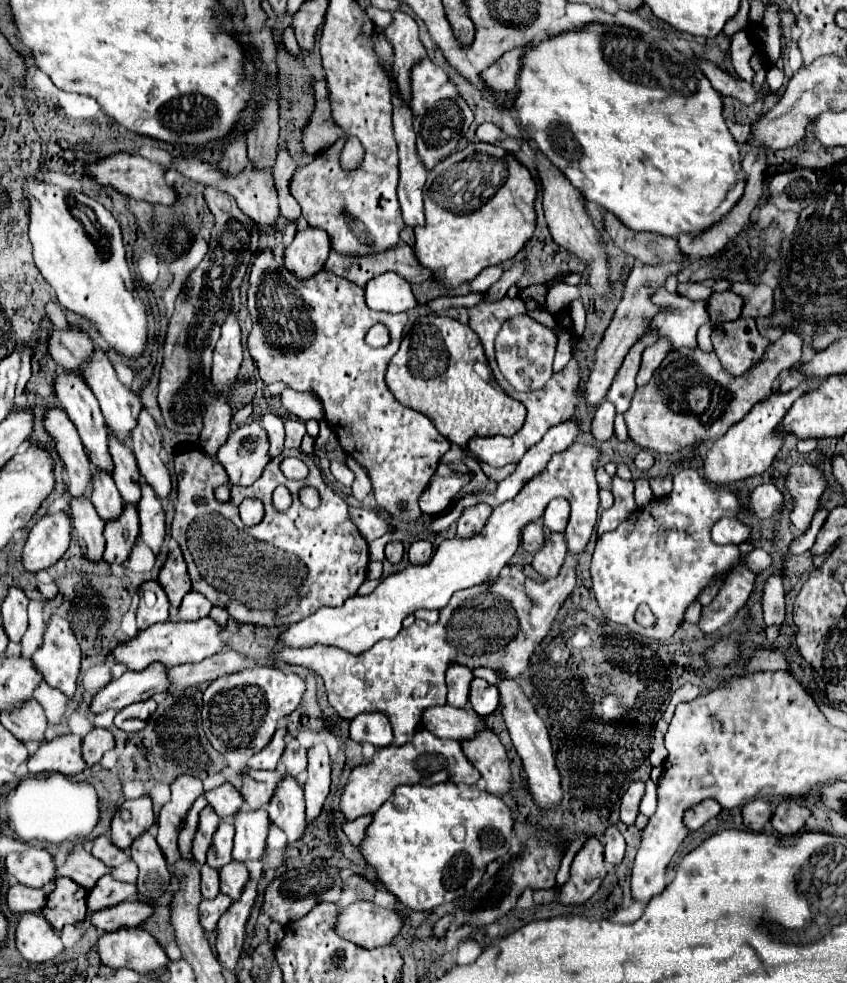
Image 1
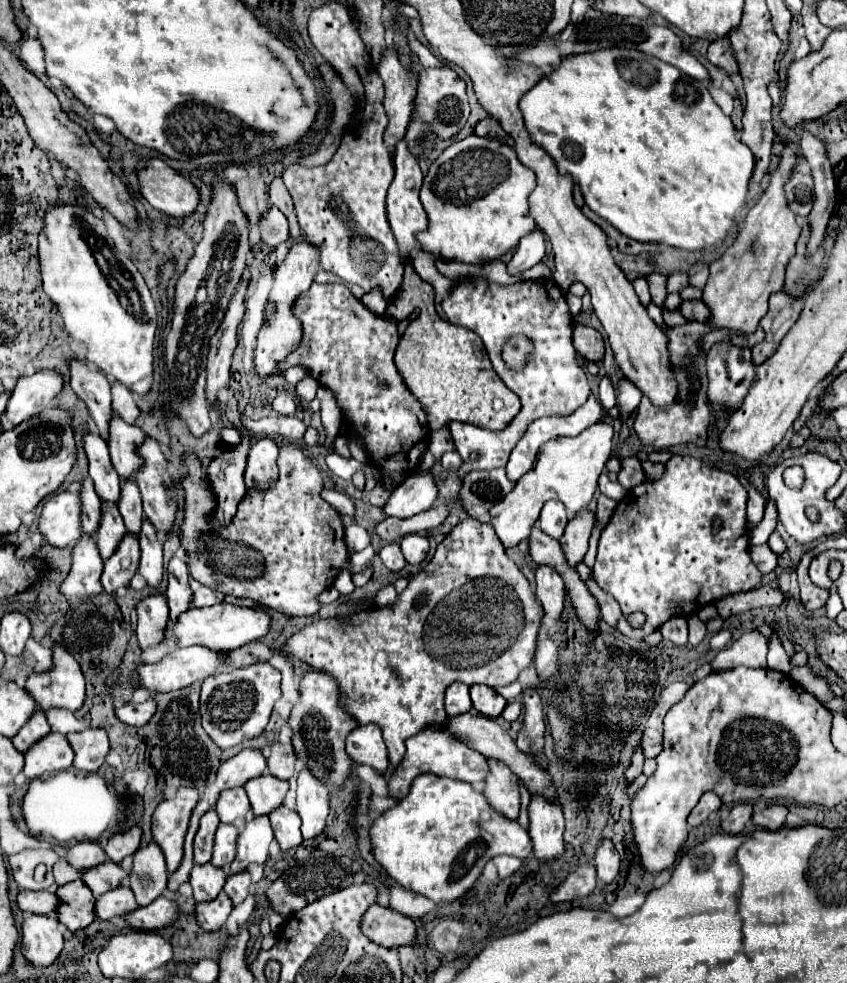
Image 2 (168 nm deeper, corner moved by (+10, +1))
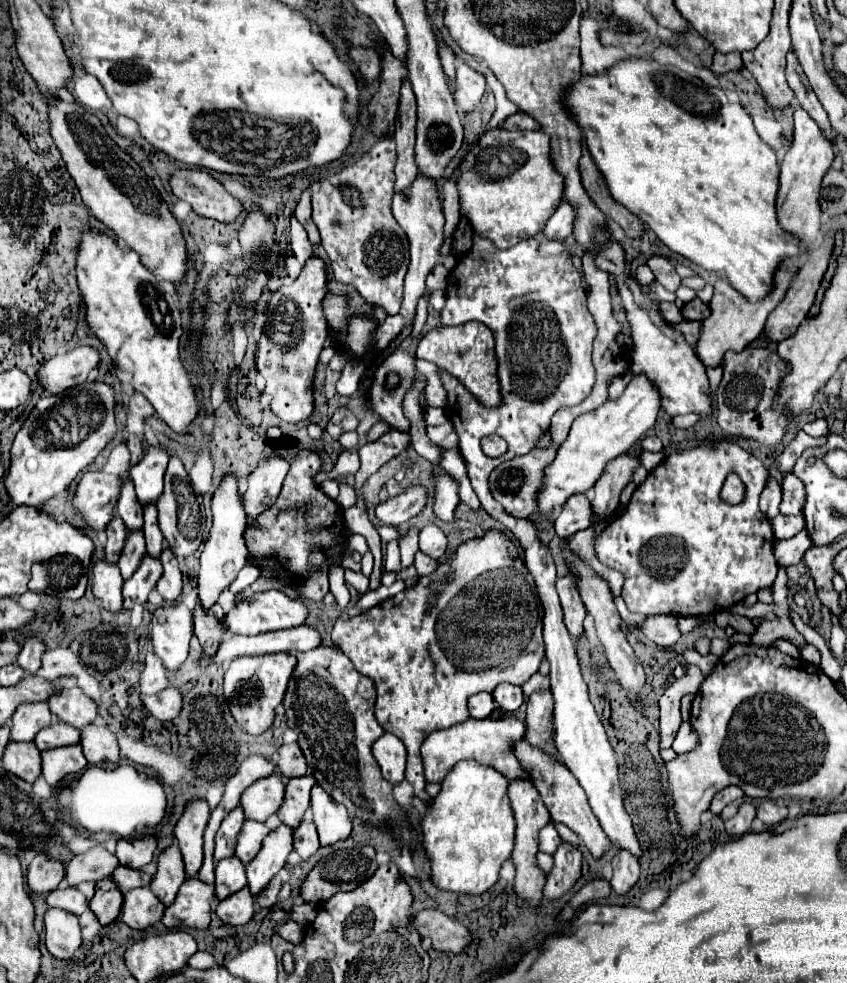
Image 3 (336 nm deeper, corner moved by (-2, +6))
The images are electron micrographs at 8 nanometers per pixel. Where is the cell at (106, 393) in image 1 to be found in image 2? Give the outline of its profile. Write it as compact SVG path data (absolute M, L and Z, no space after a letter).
M113 417L109 423L109 453L115 471L123 481L135 477L135 473L143 467L145 459L137 453L145 441L145 433L135 427L127 425L121 417Z

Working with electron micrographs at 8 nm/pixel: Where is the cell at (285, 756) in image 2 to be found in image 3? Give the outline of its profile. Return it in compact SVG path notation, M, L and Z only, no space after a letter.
M283 744L279 748L279 770L285 778L305 776L307 772L307 760L299 748L299 744Z

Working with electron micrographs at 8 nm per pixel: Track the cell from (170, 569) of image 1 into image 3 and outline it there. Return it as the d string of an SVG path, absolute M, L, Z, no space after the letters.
M201 604L193 608L193 634L199 638L203 652L209 656L217 652L217 644L225 634L225 626L221 626L221 616L225 616L225 612L219 604L213 604L209 612L201 612Z

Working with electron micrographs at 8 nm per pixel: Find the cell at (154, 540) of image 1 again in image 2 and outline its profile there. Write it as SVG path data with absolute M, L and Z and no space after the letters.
M145 519L145 525L141 529L141 577L151 587L159 587L163 579L163 547L157 539L157 531L153 525L149 525L149 519Z

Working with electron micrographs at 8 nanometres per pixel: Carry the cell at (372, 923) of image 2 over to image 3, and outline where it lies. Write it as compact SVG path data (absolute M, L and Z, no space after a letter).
M425 908L421 912L413 912L411 920L419 936L429 938L435 950L451 950L457 954L471 942L467 928L459 920L451 920L439 910Z

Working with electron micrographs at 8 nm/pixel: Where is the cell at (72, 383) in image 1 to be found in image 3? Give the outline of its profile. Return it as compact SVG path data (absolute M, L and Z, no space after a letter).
M127 472L121 474L121 498L117 500L117 512L127 528L131 528L131 530L141 528L143 508L135 496L135 488L133 488L133 482Z

